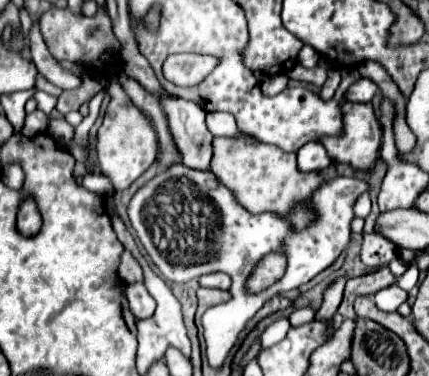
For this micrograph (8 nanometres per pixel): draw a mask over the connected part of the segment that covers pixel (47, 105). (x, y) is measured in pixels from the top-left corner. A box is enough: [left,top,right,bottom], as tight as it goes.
[34,91,56,115]

